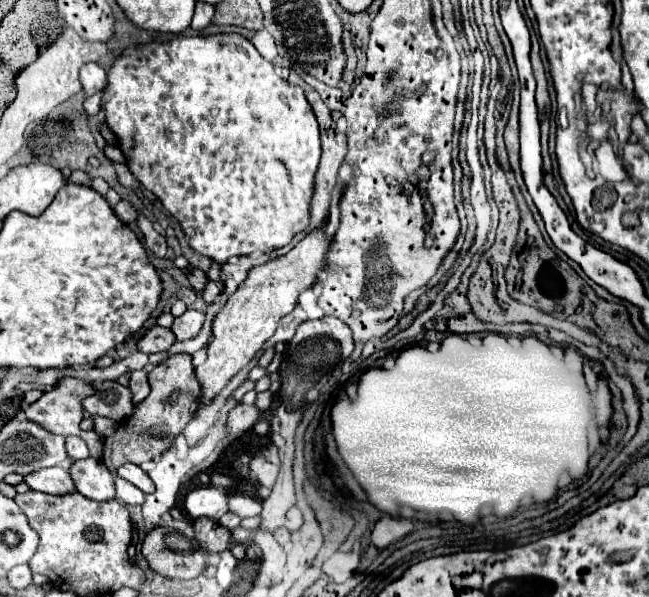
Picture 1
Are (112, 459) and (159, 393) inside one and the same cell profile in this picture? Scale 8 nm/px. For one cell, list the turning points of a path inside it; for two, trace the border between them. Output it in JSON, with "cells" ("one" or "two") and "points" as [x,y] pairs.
{"cells":"one","points":[[140,429]]}

